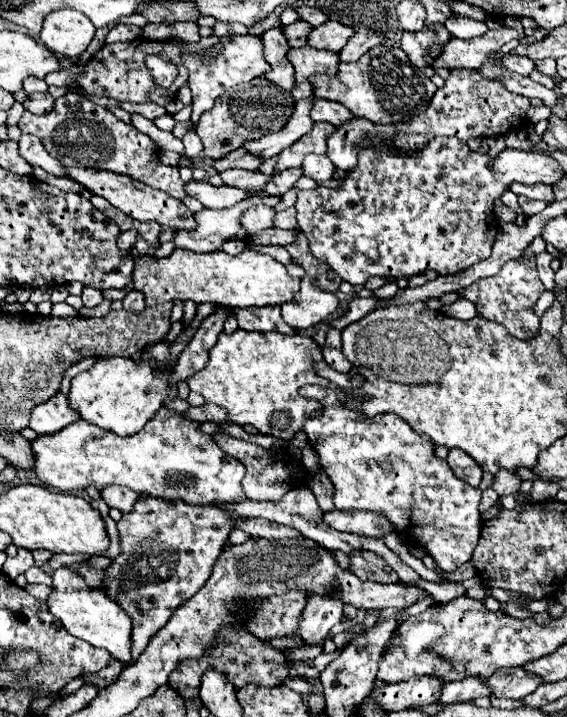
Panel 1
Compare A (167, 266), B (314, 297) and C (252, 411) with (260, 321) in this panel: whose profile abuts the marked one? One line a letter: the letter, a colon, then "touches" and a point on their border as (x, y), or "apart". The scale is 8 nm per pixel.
A: touches (255, 306)
B: touches (285, 322)
C: touches (268, 331)

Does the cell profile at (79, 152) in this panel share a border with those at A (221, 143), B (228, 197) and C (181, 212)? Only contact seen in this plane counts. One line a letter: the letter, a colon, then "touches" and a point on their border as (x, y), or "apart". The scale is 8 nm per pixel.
A: apart
B: touches (184, 189)
C: touches (128, 176)

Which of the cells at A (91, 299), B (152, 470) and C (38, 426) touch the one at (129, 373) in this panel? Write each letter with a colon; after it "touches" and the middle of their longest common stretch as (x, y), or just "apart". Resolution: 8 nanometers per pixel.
A: apart
B: touches (117, 434)
C: touches (71, 407)

